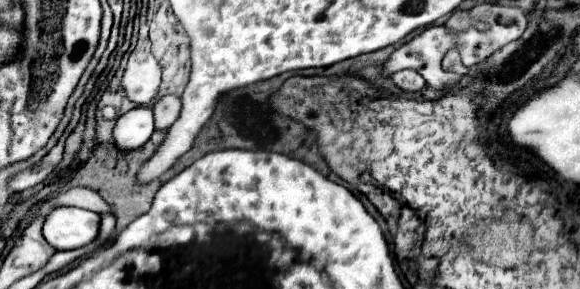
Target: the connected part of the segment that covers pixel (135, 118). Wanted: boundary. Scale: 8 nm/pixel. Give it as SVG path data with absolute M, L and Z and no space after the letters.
M134 107L120 115L112 129L114 145L120 151L140 149L154 133L154 115L150 107Z

